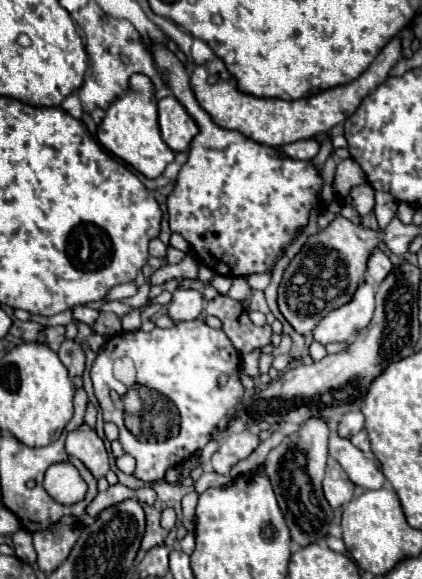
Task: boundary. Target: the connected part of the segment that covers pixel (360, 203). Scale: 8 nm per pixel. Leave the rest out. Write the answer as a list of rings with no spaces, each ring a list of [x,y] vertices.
[[[359,184],[355,188],[349,190],[349,196],[347,196],[347,202],[363,216],[363,214],[369,214],[375,206],[375,190],[369,186],[369,184]]]

